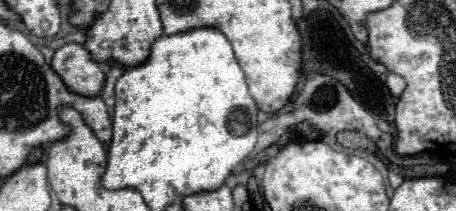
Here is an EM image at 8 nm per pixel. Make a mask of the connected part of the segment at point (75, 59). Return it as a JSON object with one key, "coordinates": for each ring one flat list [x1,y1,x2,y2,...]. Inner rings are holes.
{"coordinates":[[67,43,59,47,51,59,51,67,57,71,67,89,77,95,95,97,103,89,105,75,83,45]]}

